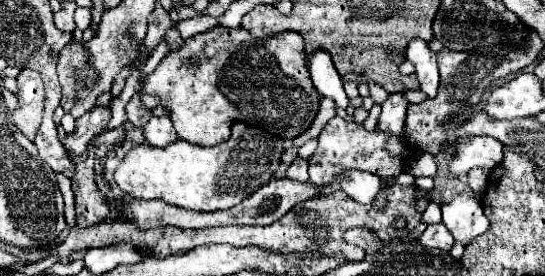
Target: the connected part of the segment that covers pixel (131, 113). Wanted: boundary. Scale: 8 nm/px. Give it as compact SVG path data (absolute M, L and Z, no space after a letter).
M136 92L132 96L132 100L128 102L126 106L126 114L128 114L128 120L134 124L134 126L144 126L148 122L148 118L152 116L150 110L146 106L142 106L140 102L140 92Z

